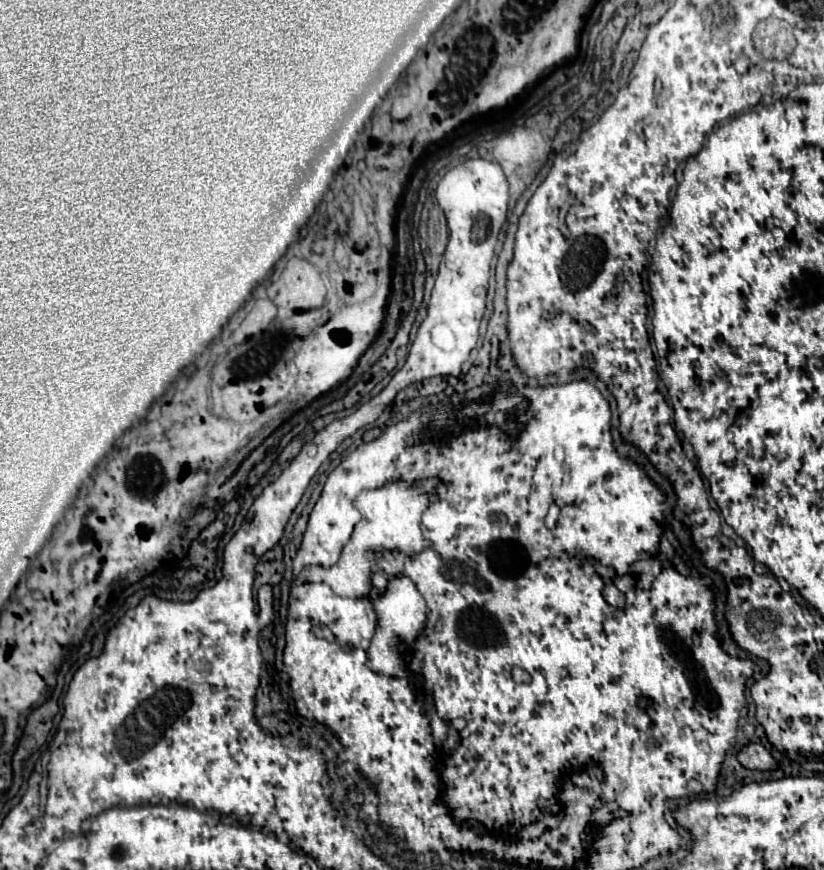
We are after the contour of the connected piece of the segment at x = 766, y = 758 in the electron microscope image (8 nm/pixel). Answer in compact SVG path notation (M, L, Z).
M747 743L739 753L737 753L737 761L747 767L747 769L775 769L775 761L771 757L771 753L759 745L759 743Z

